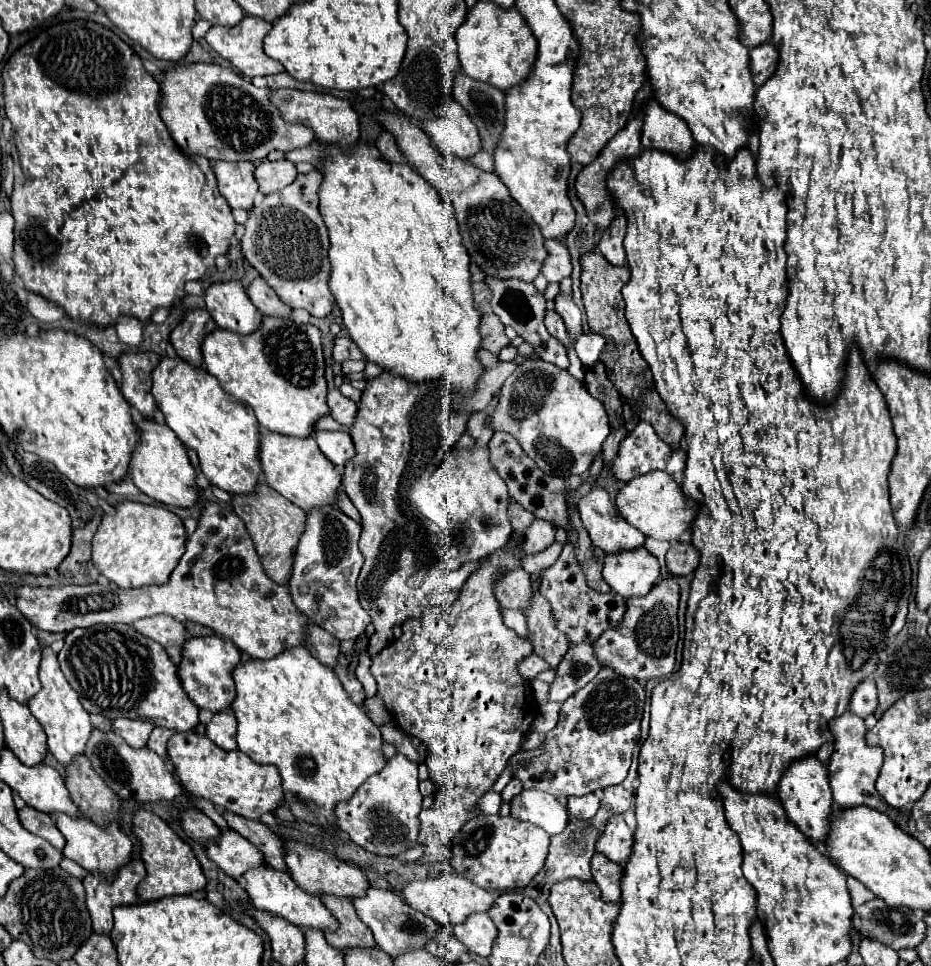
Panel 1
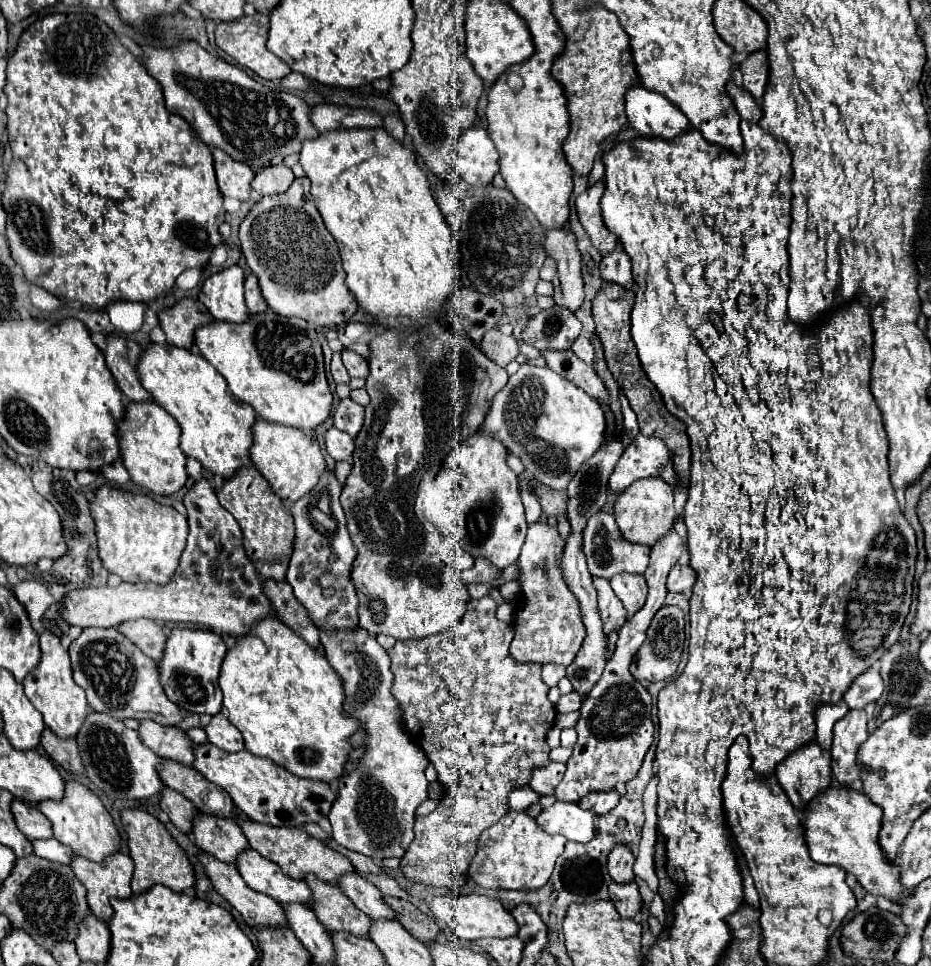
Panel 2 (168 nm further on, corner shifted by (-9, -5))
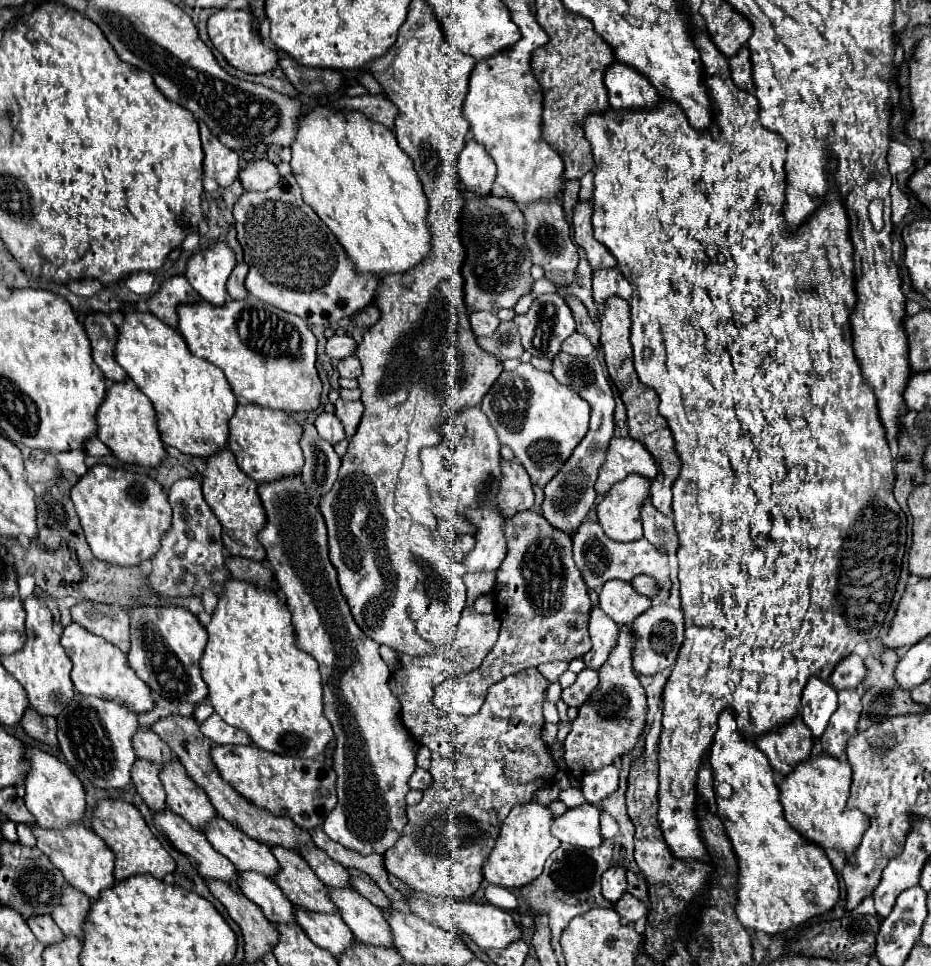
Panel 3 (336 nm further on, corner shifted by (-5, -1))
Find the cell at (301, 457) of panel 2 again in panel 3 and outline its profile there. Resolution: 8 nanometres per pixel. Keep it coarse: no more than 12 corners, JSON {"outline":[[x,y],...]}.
{"outline":[[239,403],[227,447],[269,483],[301,471],[301,427],[283,411]]}

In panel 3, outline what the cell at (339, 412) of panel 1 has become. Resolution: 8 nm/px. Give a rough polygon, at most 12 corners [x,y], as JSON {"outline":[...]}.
{"outline":[[335,403],[335,415],[341,419],[347,439],[351,439],[361,421],[363,403]]}

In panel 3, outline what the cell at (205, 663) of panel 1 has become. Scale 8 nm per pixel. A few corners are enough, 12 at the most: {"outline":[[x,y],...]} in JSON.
{"outline":[[135,603],[129,667],[163,699],[201,703],[207,631]]}

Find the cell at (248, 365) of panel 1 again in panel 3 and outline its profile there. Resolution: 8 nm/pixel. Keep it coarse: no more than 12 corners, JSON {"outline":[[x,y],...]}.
{"outline":[[255,297],[177,307],[235,397],[313,411],[317,339]]}

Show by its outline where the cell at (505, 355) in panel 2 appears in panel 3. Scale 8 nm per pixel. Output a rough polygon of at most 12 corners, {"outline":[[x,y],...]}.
{"outline":[[513,321],[499,323],[491,337],[477,343],[499,361],[523,355]]}

